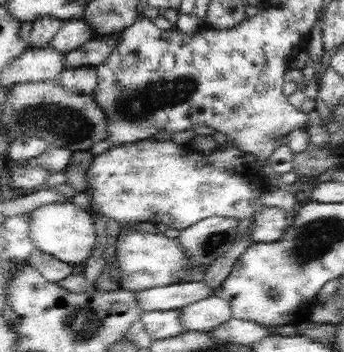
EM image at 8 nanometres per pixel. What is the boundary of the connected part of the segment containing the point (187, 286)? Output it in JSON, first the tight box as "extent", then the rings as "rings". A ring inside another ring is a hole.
{"extent":[137,280,214,313],"rings":[[[203,280],[181,281],[166,286],[153,286],[137,292],[137,304],[144,313],[175,311],[211,297],[214,292]]]}

